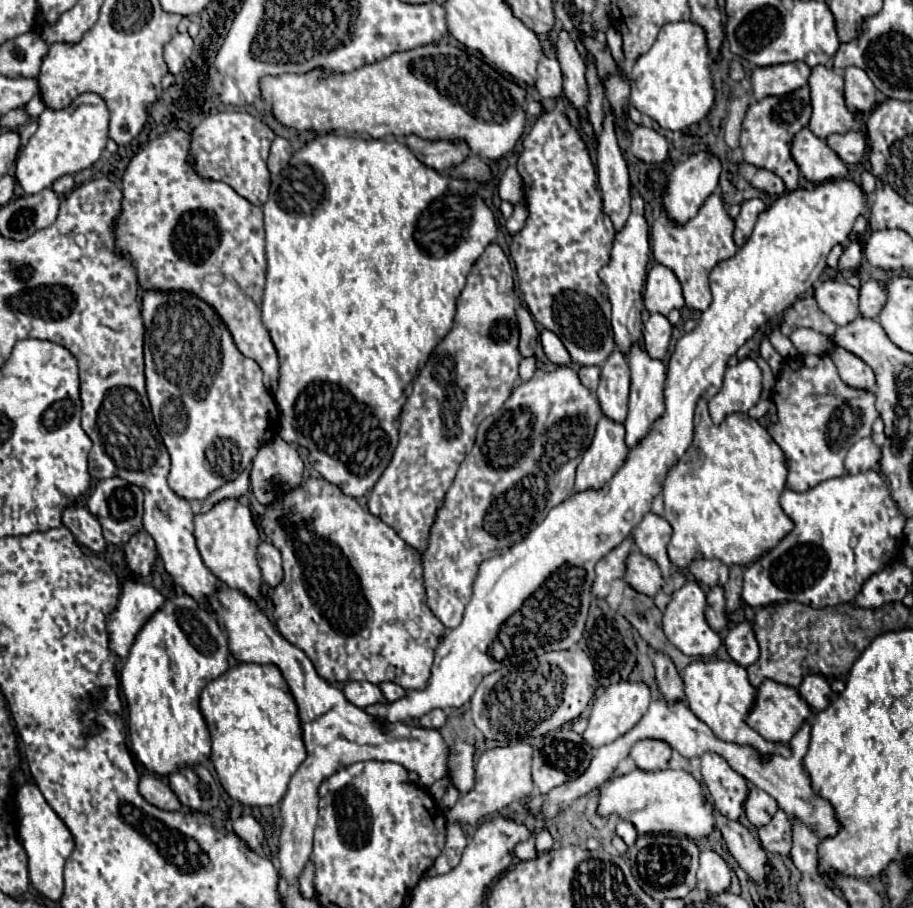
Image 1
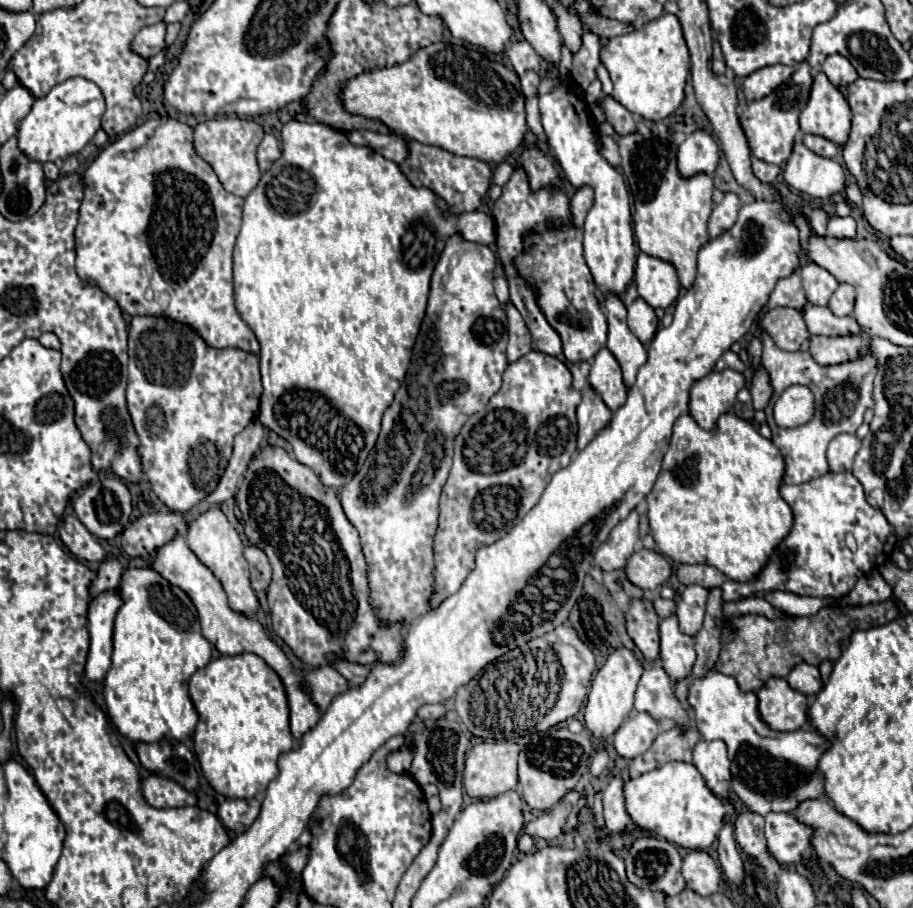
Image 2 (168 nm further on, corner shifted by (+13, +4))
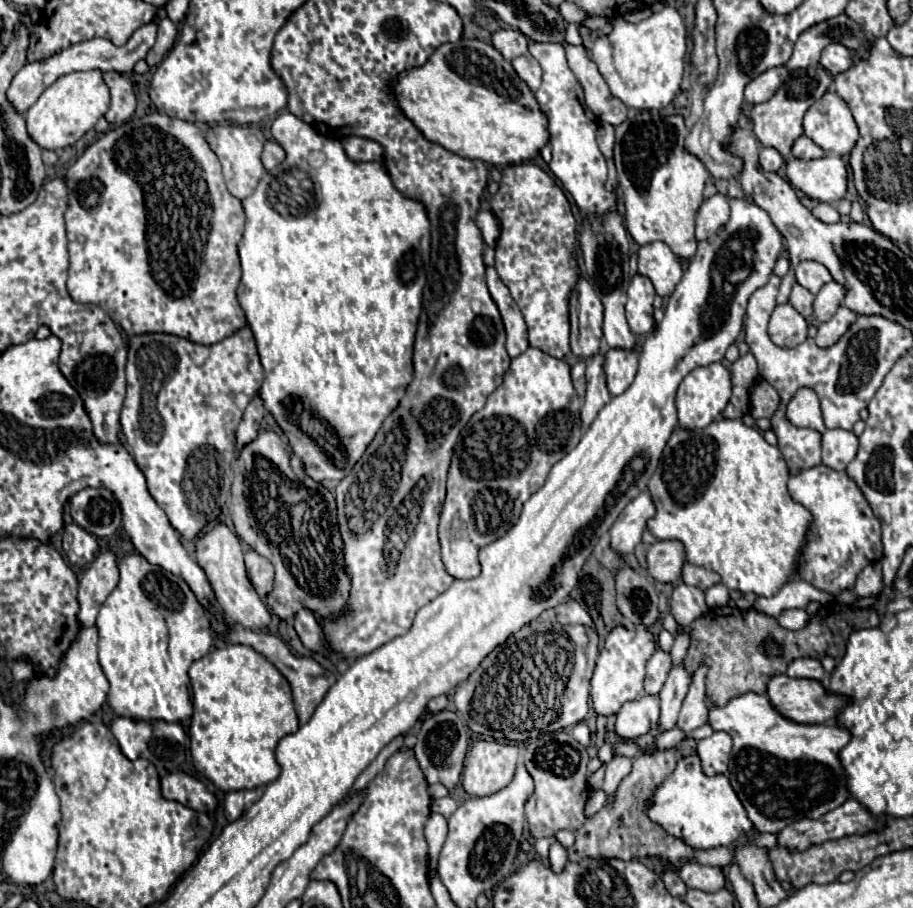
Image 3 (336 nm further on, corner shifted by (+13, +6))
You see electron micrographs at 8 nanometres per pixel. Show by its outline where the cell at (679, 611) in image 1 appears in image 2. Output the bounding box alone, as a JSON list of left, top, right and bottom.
[660,617,696,683]

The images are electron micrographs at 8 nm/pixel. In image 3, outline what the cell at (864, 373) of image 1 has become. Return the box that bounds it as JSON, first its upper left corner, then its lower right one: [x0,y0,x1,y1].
[816,307,858,349]

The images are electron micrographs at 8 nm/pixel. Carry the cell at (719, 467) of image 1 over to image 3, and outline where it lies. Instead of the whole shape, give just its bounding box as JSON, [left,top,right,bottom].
[648,419,812,597]

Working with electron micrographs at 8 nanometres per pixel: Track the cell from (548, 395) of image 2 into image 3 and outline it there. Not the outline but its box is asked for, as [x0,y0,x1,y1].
[440,347,582,579]

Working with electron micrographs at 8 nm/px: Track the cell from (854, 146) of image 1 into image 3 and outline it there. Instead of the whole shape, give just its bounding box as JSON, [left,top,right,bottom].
[792,135,826,159]

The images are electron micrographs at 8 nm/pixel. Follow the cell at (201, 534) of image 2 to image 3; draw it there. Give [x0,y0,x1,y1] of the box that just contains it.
[196,523,270,629]

